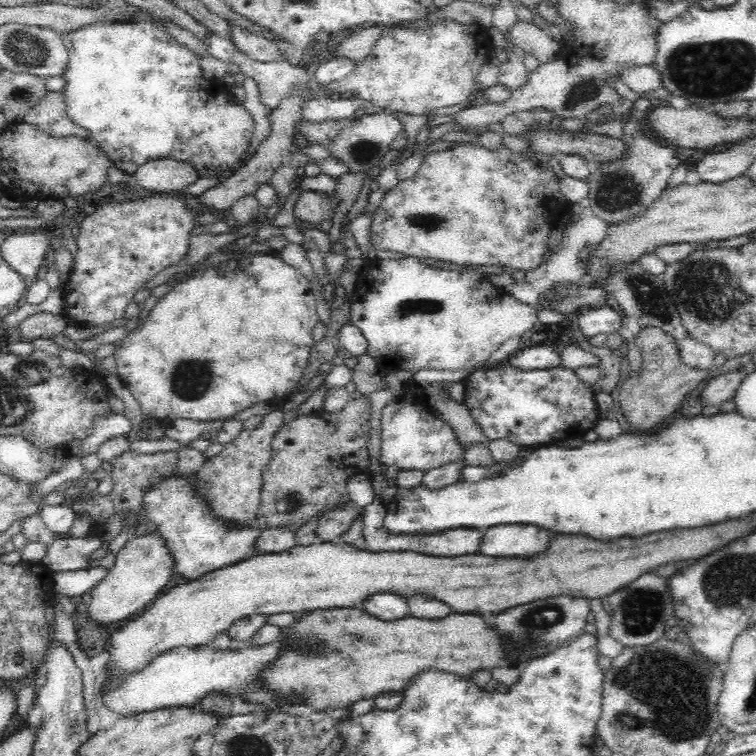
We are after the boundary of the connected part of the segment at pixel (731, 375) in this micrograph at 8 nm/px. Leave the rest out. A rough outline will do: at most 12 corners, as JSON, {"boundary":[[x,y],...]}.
{"boundary":[[737,369],[709,379],[701,393],[703,405],[735,397],[746,380]]}

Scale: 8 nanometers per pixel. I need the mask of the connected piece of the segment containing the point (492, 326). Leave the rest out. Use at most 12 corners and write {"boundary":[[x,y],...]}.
{"boundary":[[357,270],[351,323],[386,376],[478,364],[538,322],[474,271]]}

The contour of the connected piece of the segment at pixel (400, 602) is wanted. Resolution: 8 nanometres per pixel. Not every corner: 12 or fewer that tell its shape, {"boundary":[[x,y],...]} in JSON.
{"boundary":[[392,592],[366,597],[361,608],[380,620],[409,614],[405,597]]}

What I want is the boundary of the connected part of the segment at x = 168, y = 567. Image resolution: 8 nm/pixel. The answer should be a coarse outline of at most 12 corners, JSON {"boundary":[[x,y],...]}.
{"boundary":[[154,533],[117,552],[91,589],[98,624],[137,617],[174,569]]}

